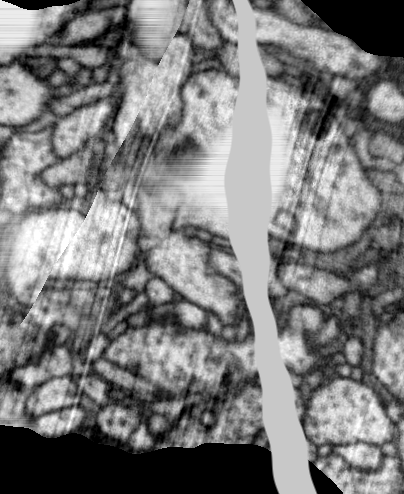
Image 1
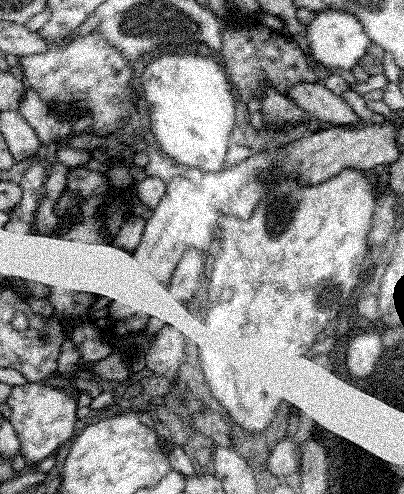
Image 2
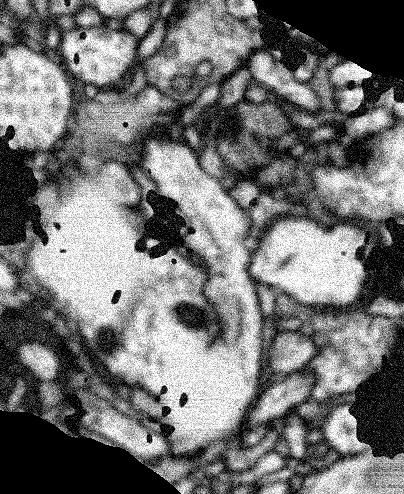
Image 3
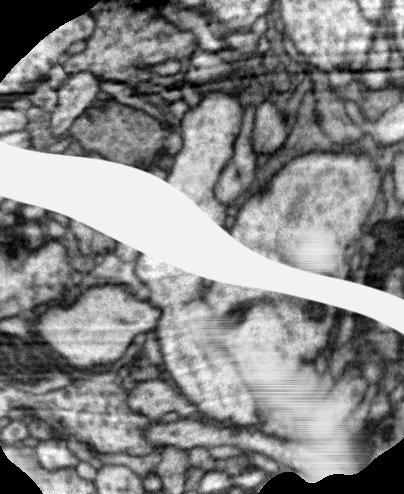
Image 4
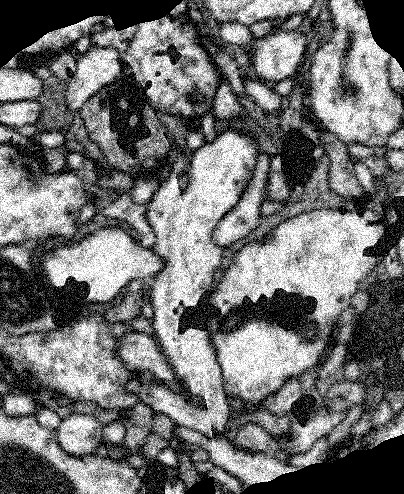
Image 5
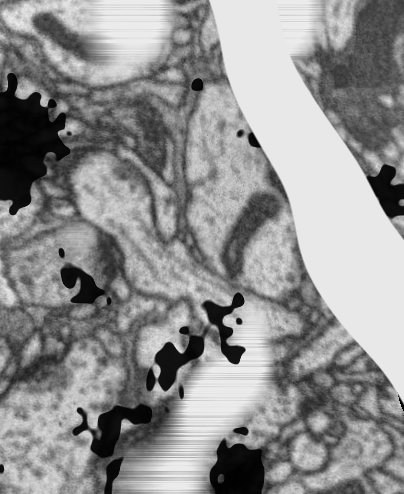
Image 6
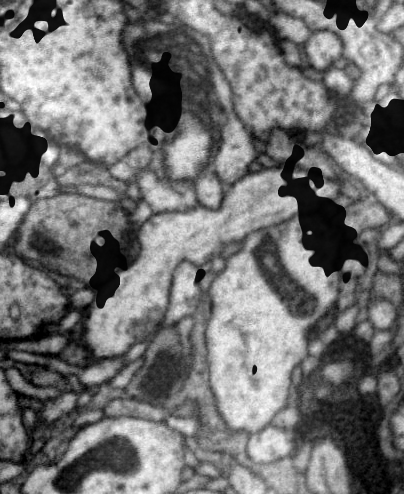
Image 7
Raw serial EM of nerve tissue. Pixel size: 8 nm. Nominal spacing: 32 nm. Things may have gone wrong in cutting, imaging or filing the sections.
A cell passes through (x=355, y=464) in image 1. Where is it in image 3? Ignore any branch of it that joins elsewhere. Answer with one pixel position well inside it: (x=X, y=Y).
(x=87, y=17)

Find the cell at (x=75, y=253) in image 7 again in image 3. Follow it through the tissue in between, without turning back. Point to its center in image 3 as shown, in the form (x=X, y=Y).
(x=241, y=152)

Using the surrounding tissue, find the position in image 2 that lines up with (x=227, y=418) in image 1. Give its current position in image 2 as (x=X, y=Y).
(x=21, y=340)

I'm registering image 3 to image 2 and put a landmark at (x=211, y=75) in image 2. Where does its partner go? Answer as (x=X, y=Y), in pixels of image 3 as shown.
(x=349, y=294)

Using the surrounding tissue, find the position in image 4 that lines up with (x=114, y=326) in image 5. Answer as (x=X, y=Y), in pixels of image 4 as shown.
(x=128, y=379)

